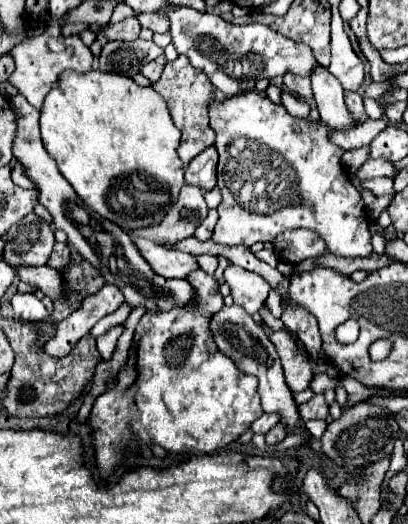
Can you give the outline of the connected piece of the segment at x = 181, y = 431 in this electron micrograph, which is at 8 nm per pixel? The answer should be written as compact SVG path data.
M204 270L190 272L186 280L194 290L194 300L168 312L152 310L142 316L140 324L136 326L130 358L122 368L116 386L98 396L94 402L94 408L90 412L90 424L94 428L92 436L98 472L102 478L108 478L114 468L120 466L120 446L124 444L138 446L138 442L154 442L170 454L212 454L236 442L250 428L250 424L262 416L260 396L256 392L256 376L236 370L228 356L216 352L216 344L212 344L212 336L208 336L208 320L212 312L218 312L224 306L218 280L214 278L214 274L206 274Z

